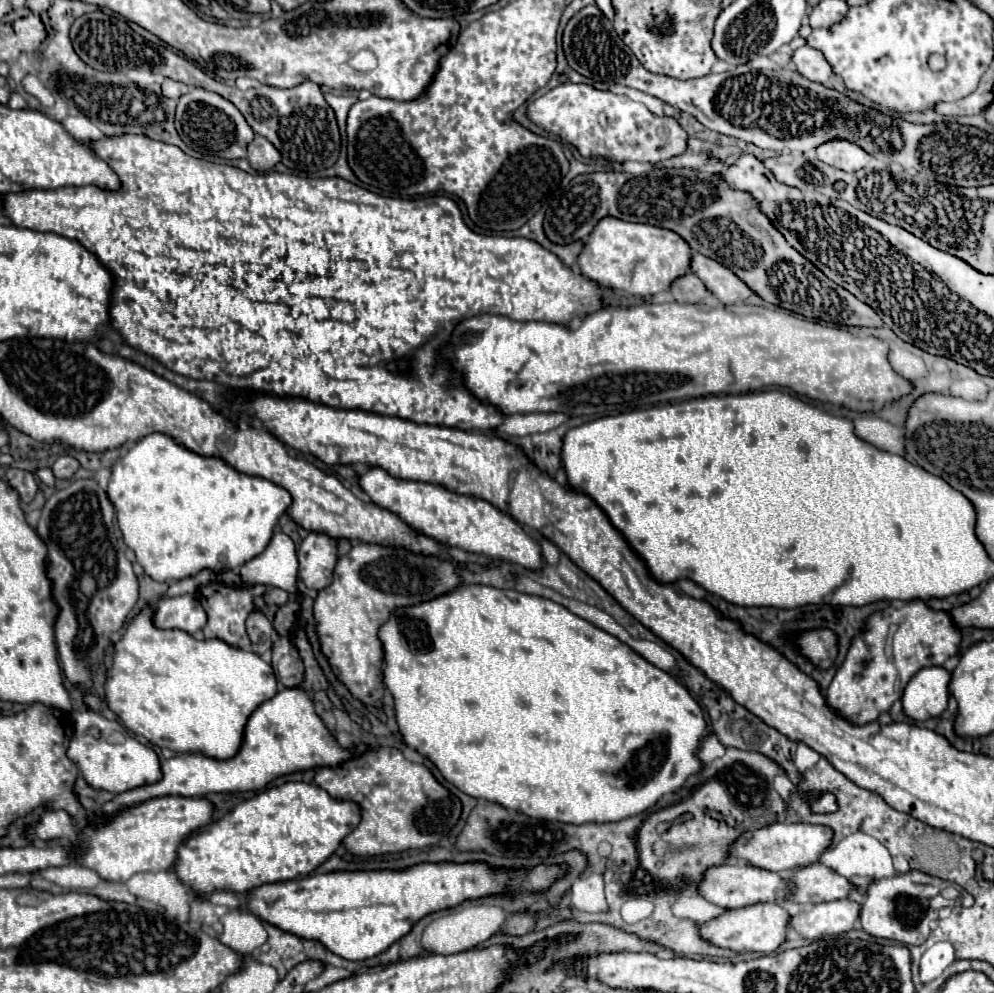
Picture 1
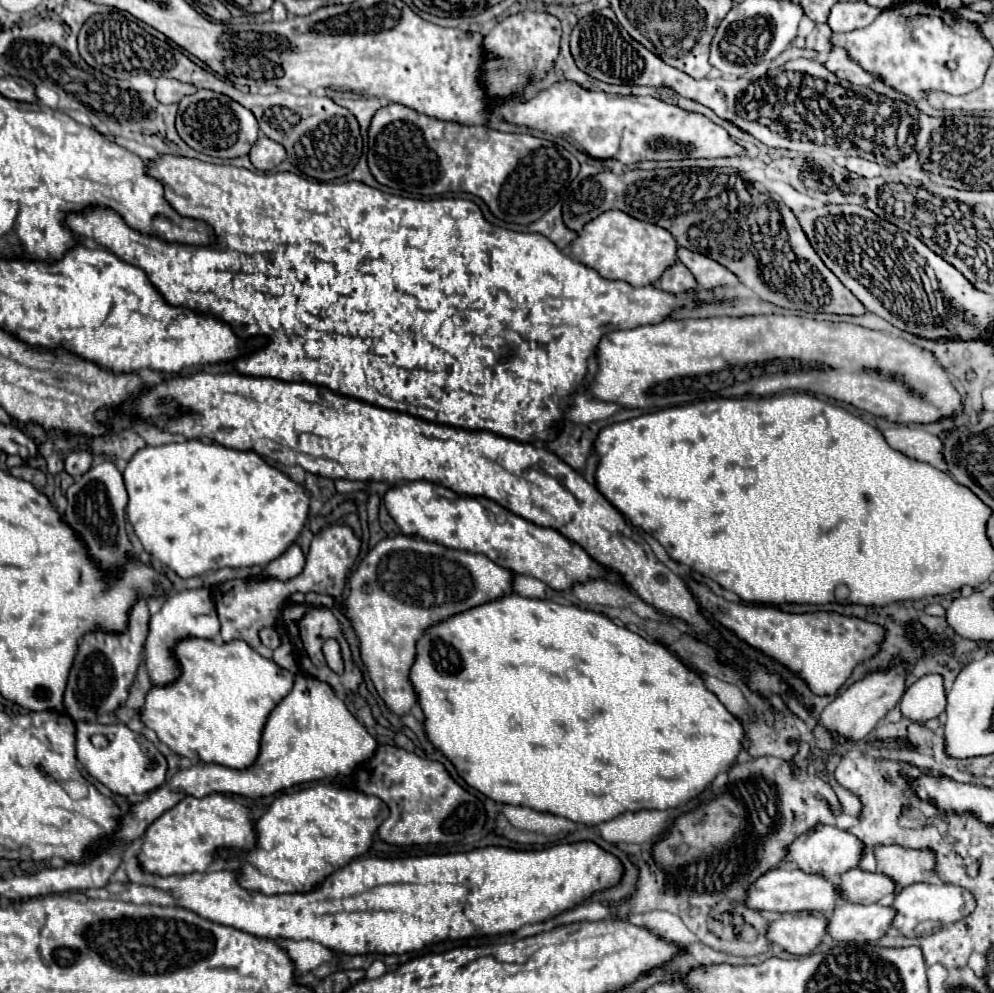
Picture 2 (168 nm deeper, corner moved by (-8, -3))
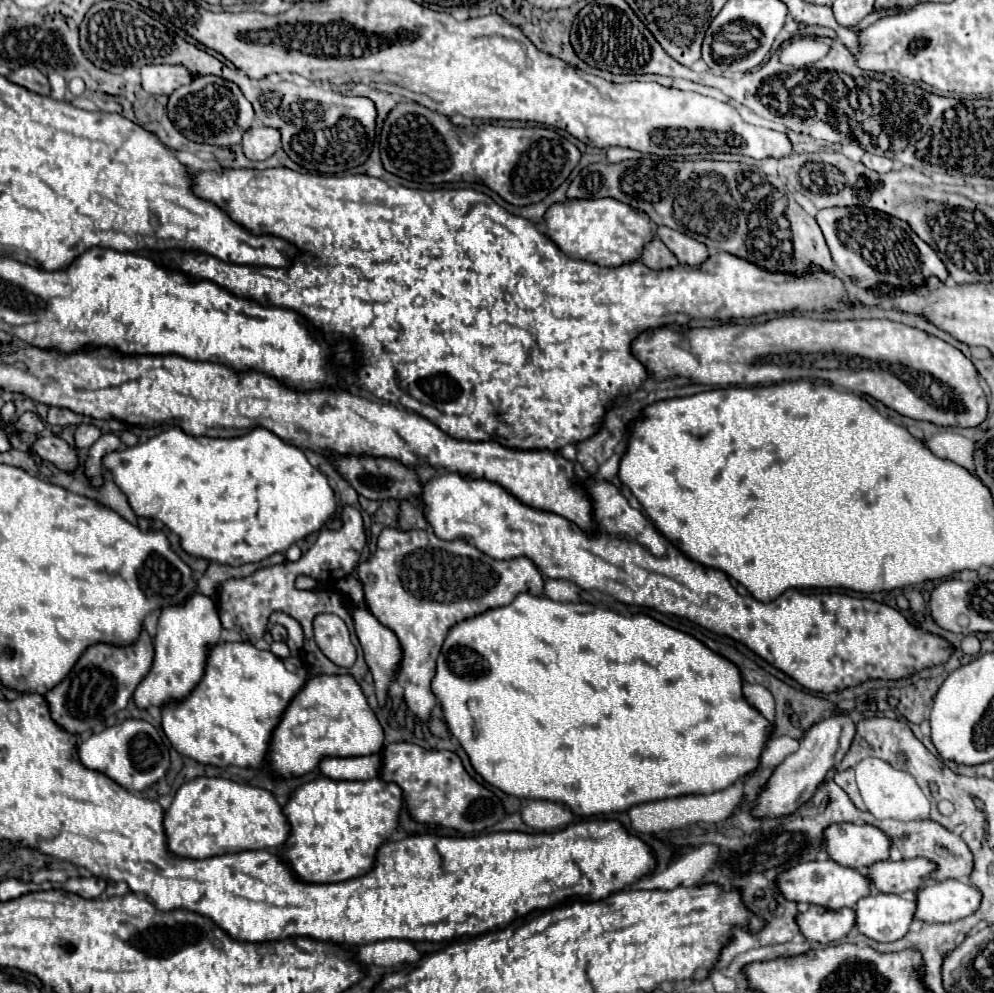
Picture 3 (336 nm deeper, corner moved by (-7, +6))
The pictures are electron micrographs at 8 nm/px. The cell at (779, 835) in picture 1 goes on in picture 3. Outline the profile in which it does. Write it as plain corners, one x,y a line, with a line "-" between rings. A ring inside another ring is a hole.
831,824
823,830
821,850
841,866
867,870
869,864
887,860
889,838
869,824

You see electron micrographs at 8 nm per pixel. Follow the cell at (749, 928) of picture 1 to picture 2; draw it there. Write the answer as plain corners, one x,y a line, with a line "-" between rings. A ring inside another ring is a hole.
784,913
768,927
768,939
792,955
810,955
826,935
828,917
822,913

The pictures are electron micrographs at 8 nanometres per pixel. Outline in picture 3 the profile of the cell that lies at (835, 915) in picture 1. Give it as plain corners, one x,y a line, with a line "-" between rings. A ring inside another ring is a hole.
869,894
861,898
855,906
855,924
861,934
877,942
893,942
905,936
909,924
913,922
913,912
915,912
915,902
903,900
897,894

